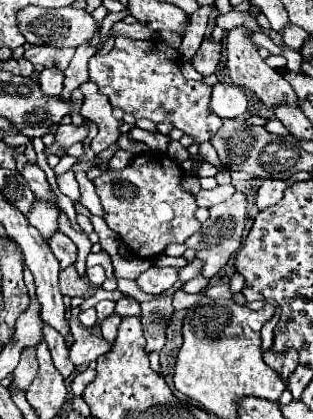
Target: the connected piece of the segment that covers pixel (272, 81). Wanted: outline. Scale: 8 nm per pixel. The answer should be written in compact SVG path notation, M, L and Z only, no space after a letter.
M233 27L227 33L227 67L229 67L231 81L239 87L251 89L269 109L277 103L289 103L289 105L297 103L297 95L295 95L293 87L259 57L257 45L251 41L251 35L253 35L253 31L247 27Z

